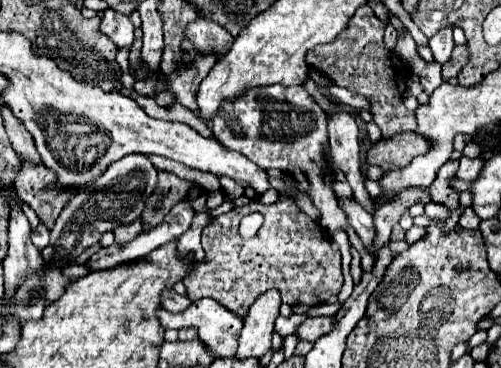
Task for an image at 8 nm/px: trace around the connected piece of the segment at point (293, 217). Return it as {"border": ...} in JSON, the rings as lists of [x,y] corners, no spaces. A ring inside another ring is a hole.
{"border":[[[280,194],[280,202],[276,202],[274,206],[250,204],[250,206],[234,208],[232,212],[212,218],[208,222],[208,226],[202,230],[202,248],[206,252],[206,258],[202,262],[198,262],[194,266],[194,270],[184,278],[184,284],[188,290],[186,296],[190,300],[198,300],[204,296],[214,298],[242,318],[248,314],[248,308],[252,306],[252,302],[270,288],[278,288],[282,294],[282,302],[286,302],[286,304],[308,304],[308,306],[330,300],[342,288],[340,252],[330,248],[330,238],[326,236],[322,226],[318,226],[318,222],[314,222],[302,210],[298,210],[294,206],[294,202],[290,198],[286,198],[284,194]],[[250,212],[262,212],[264,224],[254,238],[244,240],[238,234],[238,224],[240,224],[240,218]]]}

